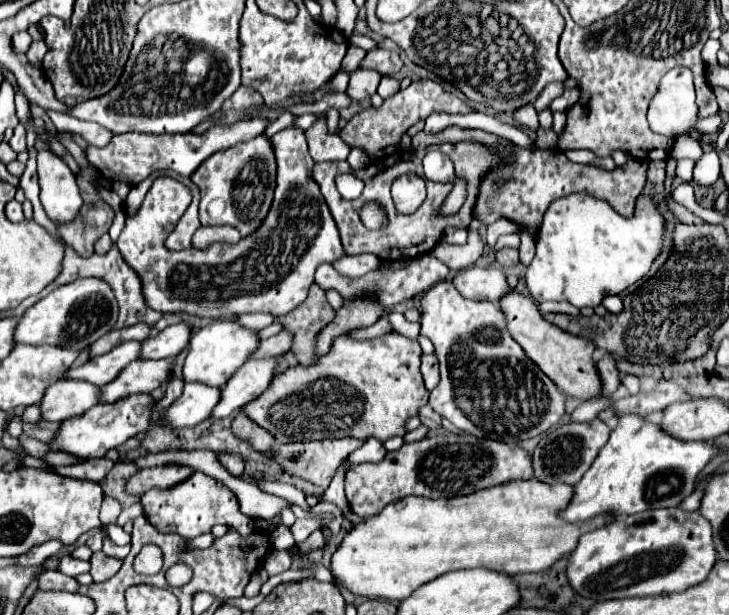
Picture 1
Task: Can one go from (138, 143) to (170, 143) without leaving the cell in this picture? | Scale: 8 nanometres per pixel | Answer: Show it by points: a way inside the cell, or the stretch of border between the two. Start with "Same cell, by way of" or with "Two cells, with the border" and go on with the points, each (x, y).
Same cell, by way of (154, 141)

